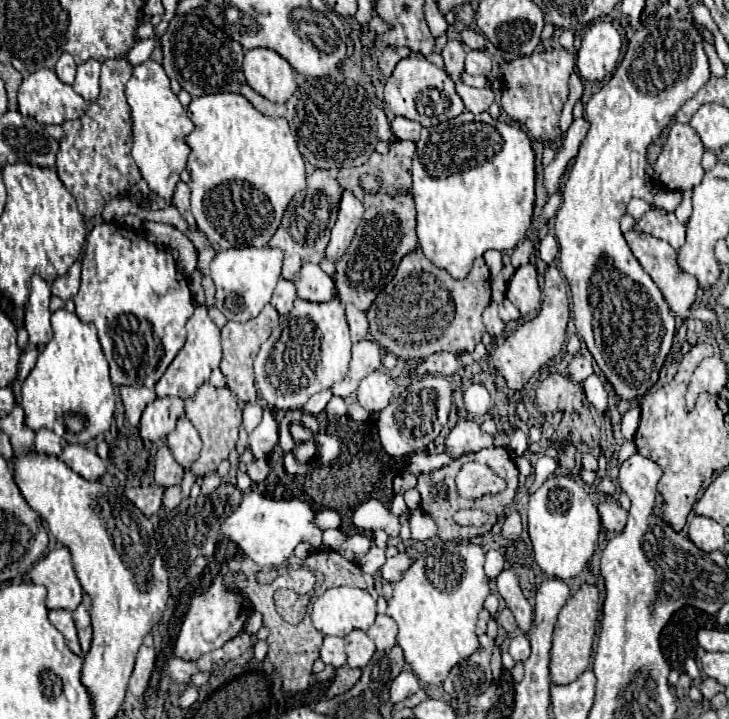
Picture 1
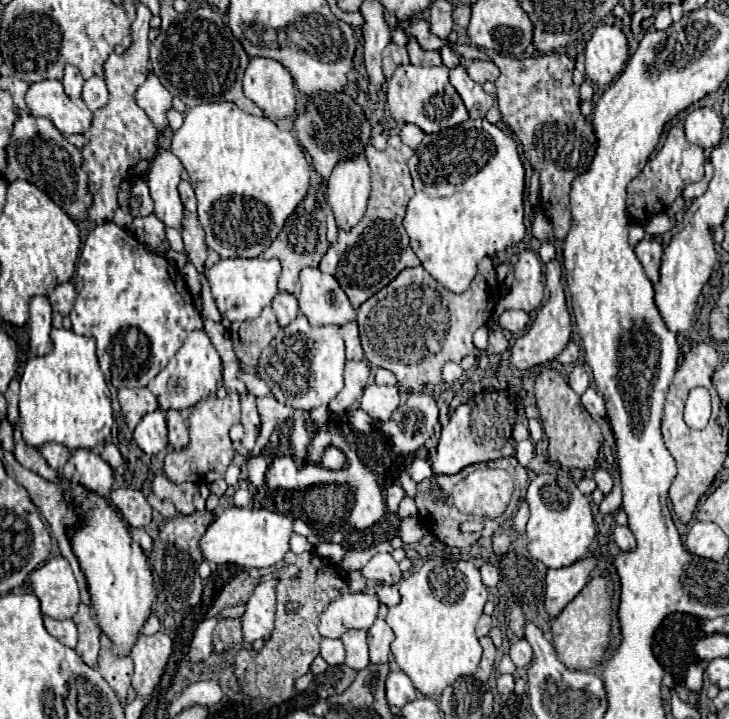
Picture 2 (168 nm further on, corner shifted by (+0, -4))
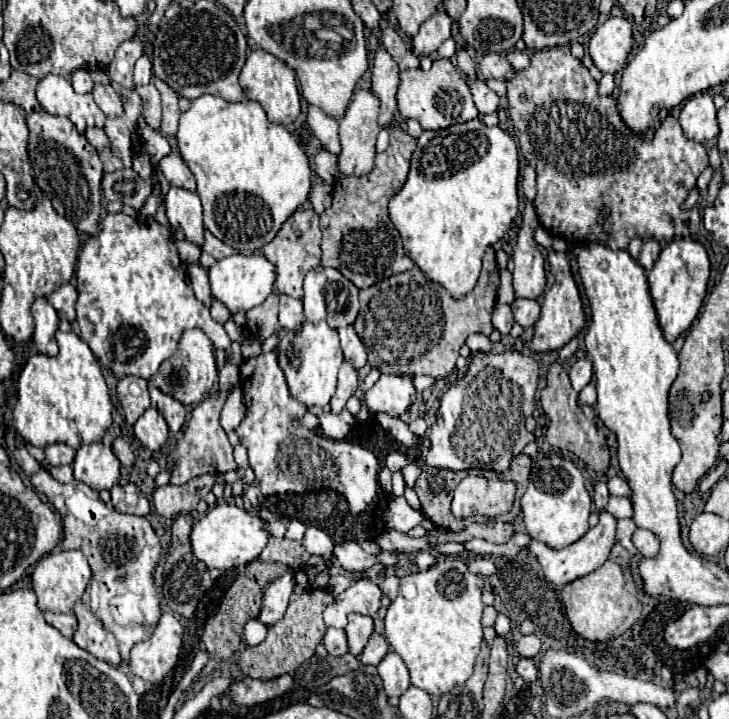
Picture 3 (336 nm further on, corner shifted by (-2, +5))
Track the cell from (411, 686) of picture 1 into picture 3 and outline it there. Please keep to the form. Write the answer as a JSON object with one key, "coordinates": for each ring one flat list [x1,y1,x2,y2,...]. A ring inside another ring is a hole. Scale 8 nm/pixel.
{"coordinates":[[388,651,388,655,378,665,378,675,384,683,384,691,388,697,400,697,410,687,410,675,404,665,404,661,394,653]]}

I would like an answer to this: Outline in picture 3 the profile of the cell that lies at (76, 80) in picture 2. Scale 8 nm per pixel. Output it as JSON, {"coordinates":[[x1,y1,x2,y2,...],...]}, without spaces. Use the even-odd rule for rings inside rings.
{"coordinates":[[76,69,72,75,72,87,76,93,90,93,94,87,94,81,86,69]]}

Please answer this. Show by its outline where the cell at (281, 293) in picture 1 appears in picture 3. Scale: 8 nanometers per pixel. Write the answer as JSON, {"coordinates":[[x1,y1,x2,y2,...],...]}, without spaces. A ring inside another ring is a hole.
{"coordinates":[[280,295,280,325,286,331,294,331,298,329,298,325,302,325,304,321,304,313,302,313,302,301,288,297,288,295]]}

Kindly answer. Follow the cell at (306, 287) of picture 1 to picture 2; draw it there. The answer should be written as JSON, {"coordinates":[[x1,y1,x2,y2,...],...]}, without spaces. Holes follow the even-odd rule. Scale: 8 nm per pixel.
{"coordinates":[[304,268,300,272,300,284,300,312,314,326,342,326,356,318,356,310,350,306,344,290,338,286,334,276,324,274,318,268]]}

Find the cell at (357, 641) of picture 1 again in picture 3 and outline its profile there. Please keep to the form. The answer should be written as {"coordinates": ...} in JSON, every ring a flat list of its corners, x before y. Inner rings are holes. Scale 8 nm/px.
{"coordinates":[[350,613,348,625,346,625,346,635,348,635,348,647,350,647,352,655,360,655,362,653,362,649,366,647,372,631,374,631,372,617]]}

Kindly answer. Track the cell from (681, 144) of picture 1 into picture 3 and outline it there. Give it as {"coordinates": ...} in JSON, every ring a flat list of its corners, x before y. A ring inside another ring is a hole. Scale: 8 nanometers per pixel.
{"coordinates":[[570,47,537,51,530,59,530,67,516,71,516,77,506,81,506,87,514,135,522,155,538,173,534,205,540,225,552,237,562,237,570,245,594,241,614,251,626,249,636,237,656,241,692,237,700,225,700,211,698,207,686,211,682,203,696,185,698,175,708,167,704,145,686,139,680,123,672,115,664,117,652,139,640,137,630,127,622,125,624,121,618,113,616,99,612,95,598,95,598,83,590,77,582,61,570,53],[602,209,608,211,606,217,602,217]]}

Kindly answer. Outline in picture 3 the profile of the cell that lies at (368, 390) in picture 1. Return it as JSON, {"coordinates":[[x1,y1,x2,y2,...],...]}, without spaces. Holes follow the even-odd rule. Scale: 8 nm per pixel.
{"coordinates":[[382,375,366,393,370,415,386,413,390,417,404,415,416,401,416,387,410,377]]}

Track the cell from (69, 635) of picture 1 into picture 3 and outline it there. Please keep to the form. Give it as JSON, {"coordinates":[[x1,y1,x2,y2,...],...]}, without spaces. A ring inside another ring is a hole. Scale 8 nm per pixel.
{"coordinates":[[44,613,44,619,48,625,56,627,64,637,72,637,76,631,76,617,74,613,68,615,58,615,58,613]]}

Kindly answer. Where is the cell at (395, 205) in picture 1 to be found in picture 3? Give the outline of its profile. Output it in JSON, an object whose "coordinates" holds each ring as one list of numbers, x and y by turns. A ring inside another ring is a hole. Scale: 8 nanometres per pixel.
{"coordinates":[[390,127,388,131,390,147,376,155,374,169,362,177,338,177,332,191,332,205,320,215,322,265,338,269,358,289,366,289,378,281,384,281,396,273,410,271,414,267,412,259,404,251,404,245,400,243,398,231,388,219,386,203,388,197,396,193,408,177,416,139,400,127],[374,237,378,237,376,243]]}

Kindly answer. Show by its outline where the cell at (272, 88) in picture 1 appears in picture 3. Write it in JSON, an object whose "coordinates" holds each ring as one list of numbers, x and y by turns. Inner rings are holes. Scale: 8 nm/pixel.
{"coordinates":[[256,49,248,55,242,71,240,71,240,85,246,93,246,99,250,101,258,101,270,123,280,123,280,125,292,125,296,121,296,117,300,115,300,93,298,93,298,85,296,85,296,73,282,63,280,59,276,59,274,55]]}

